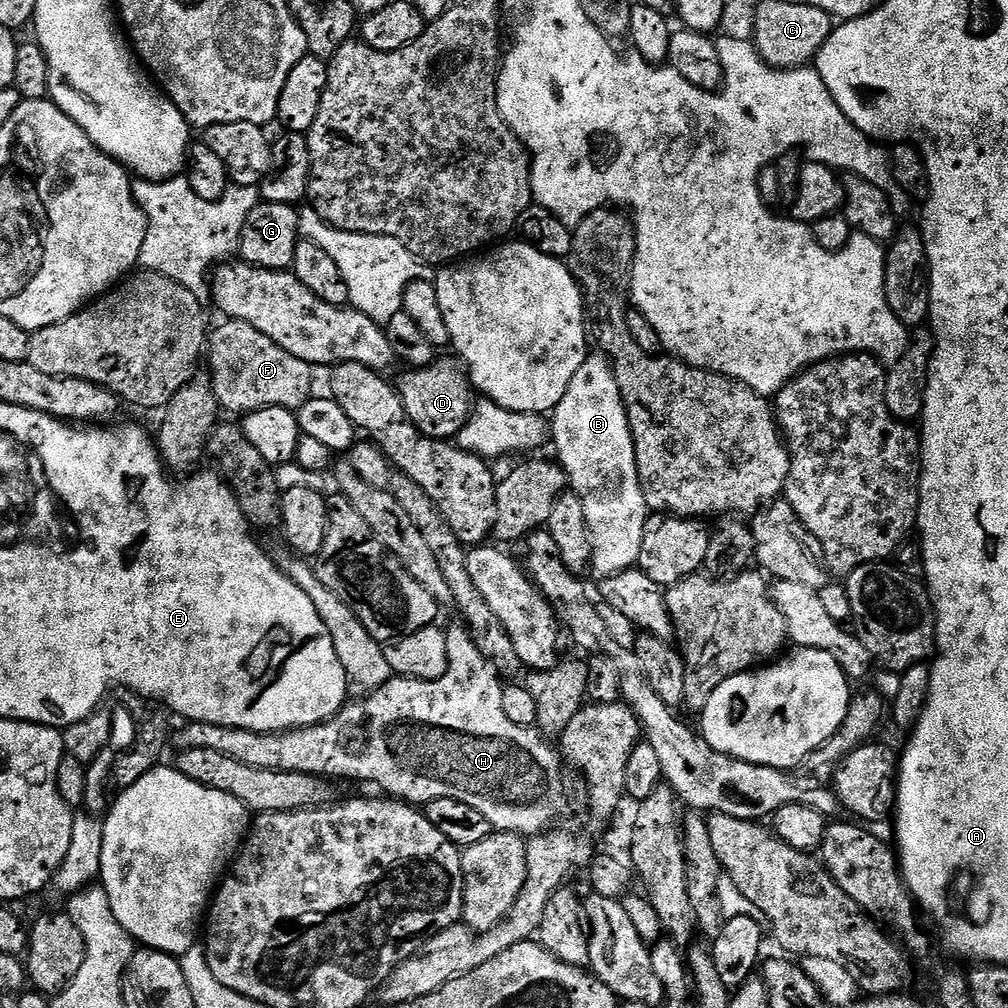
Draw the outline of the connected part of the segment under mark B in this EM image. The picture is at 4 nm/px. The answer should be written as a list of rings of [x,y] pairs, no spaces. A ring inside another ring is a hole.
[[[590,354],[582,362],[582,366],[578,366],[578,374],[574,374],[569,382],[562,402],[551,413],[550,440],[553,445],[556,443],[556,452],[560,455],[558,463],[564,469],[571,491],[582,502],[582,510],[586,510],[586,526],[592,539],[591,567],[597,568],[601,572],[599,575],[604,578],[616,576],[627,568],[637,567],[650,509],[638,478],[628,412],[624,408],[624,399],[618,390],[618,382],[607,356]]]

